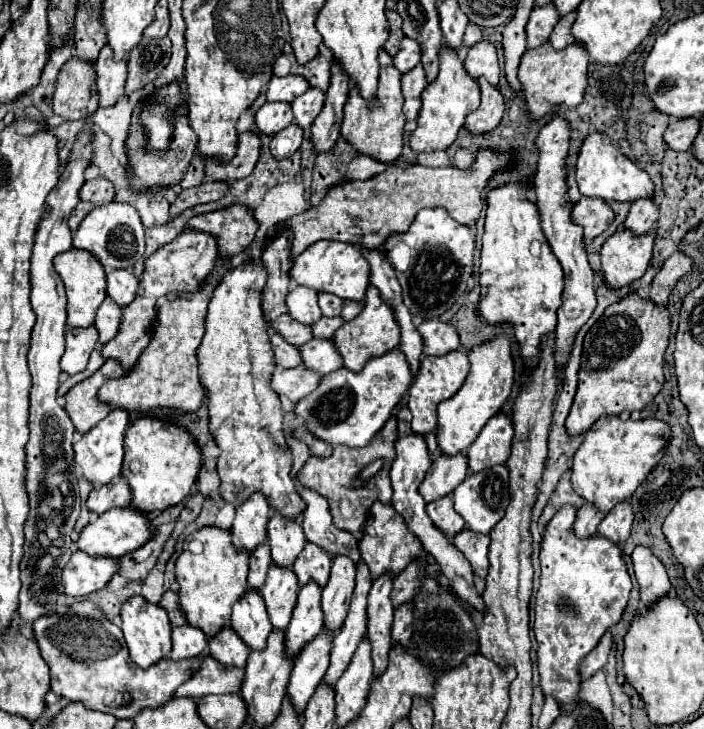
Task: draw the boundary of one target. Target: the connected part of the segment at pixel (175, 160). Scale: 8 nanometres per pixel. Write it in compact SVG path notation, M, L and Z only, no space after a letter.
M183 101L175 113L175 135L173 135L173 145L171 149L167 151L153 151L153 153L147 153L145 151L145 139L147 139L147 131L141 127L141 125L131 125L129 127L129 139L127 139L127 153L131 157L131 165L133 165L133 171L135 171L135 177L131 177L131 185L133 189L153 189L155 185L161 185L161 187L169 187L177 181L181 181L183 173L187 171L187 165L191 161L191 157L195 155L195 145L197 145L197 139L193 137L193 131L189 129L189 121L185 121L185 109L183 109Z

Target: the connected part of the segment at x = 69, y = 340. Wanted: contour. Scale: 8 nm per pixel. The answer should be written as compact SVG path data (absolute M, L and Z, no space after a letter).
M93 325L85 327L85 329L67 327L67 331L65 331L65 353L61 357L61 369L69 375L85 369L91 351L97 347L97 341L99 341L99 333Z

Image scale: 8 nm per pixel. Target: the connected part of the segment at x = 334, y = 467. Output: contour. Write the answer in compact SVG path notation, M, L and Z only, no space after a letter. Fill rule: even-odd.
M391 417L387 423L385 423L385 429L381 429L379 436L376 436L367 446L361 447L361 449L351 449L351 447L345 447L345 445L329 445L325 441L321 441L319 437L315 437L307 425L301 425L299 429L295 429L295 437L301 437L301 441L305 441L311 449L311 453L315 457L309 457L307 463L303 465L303 469L299 471L299 481L309 487L309 489L315 489L317 493L321 493L323 497L327 497L329 501L329 509L331 509L331 515L333 515L333 523L339 527L339 529L345 529L349 531L357 541L363 537L363 527L365 527L365 521L367 521L367 515L369 515L369 509L371 505L375 503L375 499L383 501L383 503L391 503L391 495L393 495L393 487L391 487L391 481L389 481L389 469L391 469L391 463L395 457L394 444L397 441L397 417ZM377 459L383 459L383 467L371 477L365 481L365 485L361 483L359 487L355 487L353 483L359 479L359 473L371 463Z

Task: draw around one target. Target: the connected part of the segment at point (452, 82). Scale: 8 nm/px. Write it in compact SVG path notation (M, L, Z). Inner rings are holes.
M445 43L439 51L439 75L425 87L421 101L423 105L417 117L417 129L411 133L409 141L411 149L417 153L447 149L455 141L457 131L463 127L465 117L479 105L479 83L465 71L459 53Z

